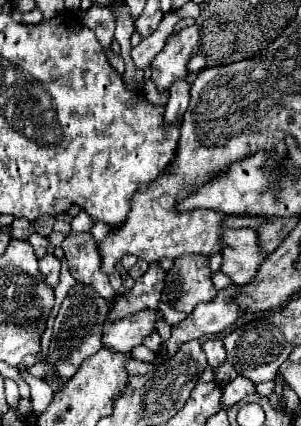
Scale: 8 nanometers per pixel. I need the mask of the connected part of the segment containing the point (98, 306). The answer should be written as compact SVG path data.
M74 285L66 299L62 301L62 307L56 315L54 321L54 333L52 333L52 341L50 341L50 349L48 349L48 357L46 363L54 365L58 369L58 373L64 379L70 379L80 363L94 355L96 351L100 351L102 347L102 325L108 317L108 305L106 301L102 301L102 297L98 297L98 293L94 293L94 289L90 289L90 285Z

